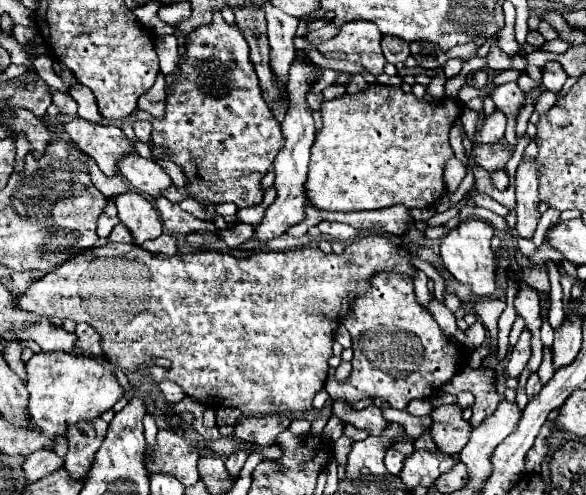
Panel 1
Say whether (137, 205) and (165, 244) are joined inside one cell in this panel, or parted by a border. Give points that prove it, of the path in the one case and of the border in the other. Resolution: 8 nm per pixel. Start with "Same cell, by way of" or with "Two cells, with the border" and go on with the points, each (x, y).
Two cells, with the border (142, 247), (143, 245), (145, 245), (145, 243), (147, 243), (147, 241), (156, 239), (158, 238), (158, 236), (161, 236), (164, 233)

